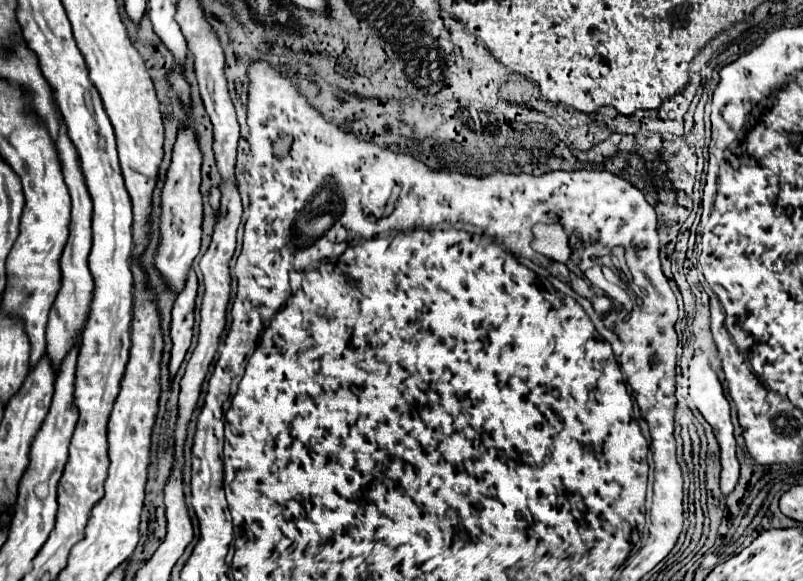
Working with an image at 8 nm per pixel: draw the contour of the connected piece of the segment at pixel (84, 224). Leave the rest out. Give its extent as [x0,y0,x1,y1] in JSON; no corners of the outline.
[46,120,94,374]

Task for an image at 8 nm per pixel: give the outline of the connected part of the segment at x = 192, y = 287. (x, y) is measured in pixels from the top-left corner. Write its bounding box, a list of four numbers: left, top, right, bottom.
[170,268,198,374]

